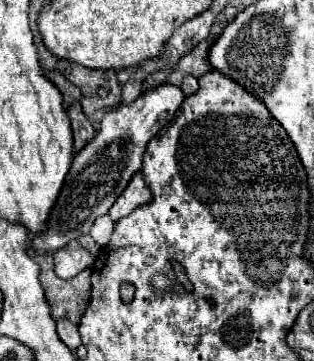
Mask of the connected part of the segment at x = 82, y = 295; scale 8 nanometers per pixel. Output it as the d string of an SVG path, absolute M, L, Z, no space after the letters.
M30 247L30 257L36 259L40 265L40 283L46 291L46 299L52 309L54 319L70 319L72 323L78 323L88 301L90 301L90 269L84 269L74 279L64 281L58 279L54 273L54 263L50 255L36 255Z

